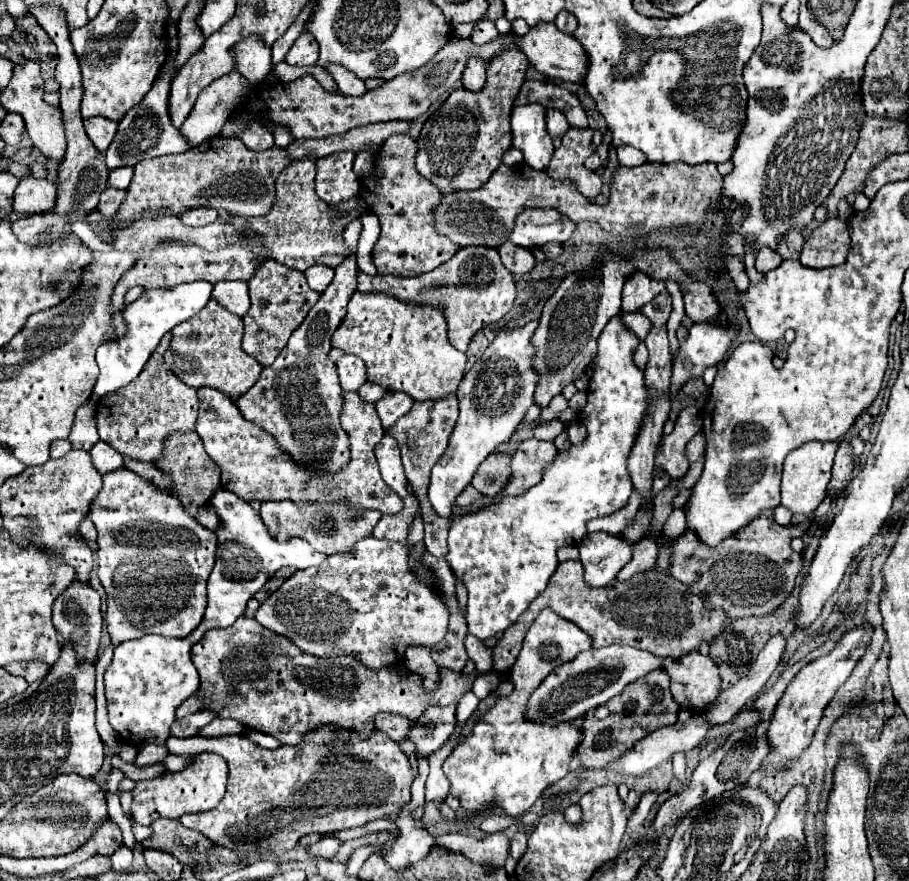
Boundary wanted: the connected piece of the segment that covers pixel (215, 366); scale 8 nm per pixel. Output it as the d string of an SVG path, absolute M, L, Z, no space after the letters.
M210 298L210 302L204 306L198 316L192 316L188 322L182 322L172 330L174 334L172 344L164 354L166 366L188 386L194 388L210 386L224 392L230 398L240 398L256 384L262 372L262 366L256 364L256 360L252 360L252 356L248 356L240 348L242 332L244 332L242 318L234 316L214 298Z

